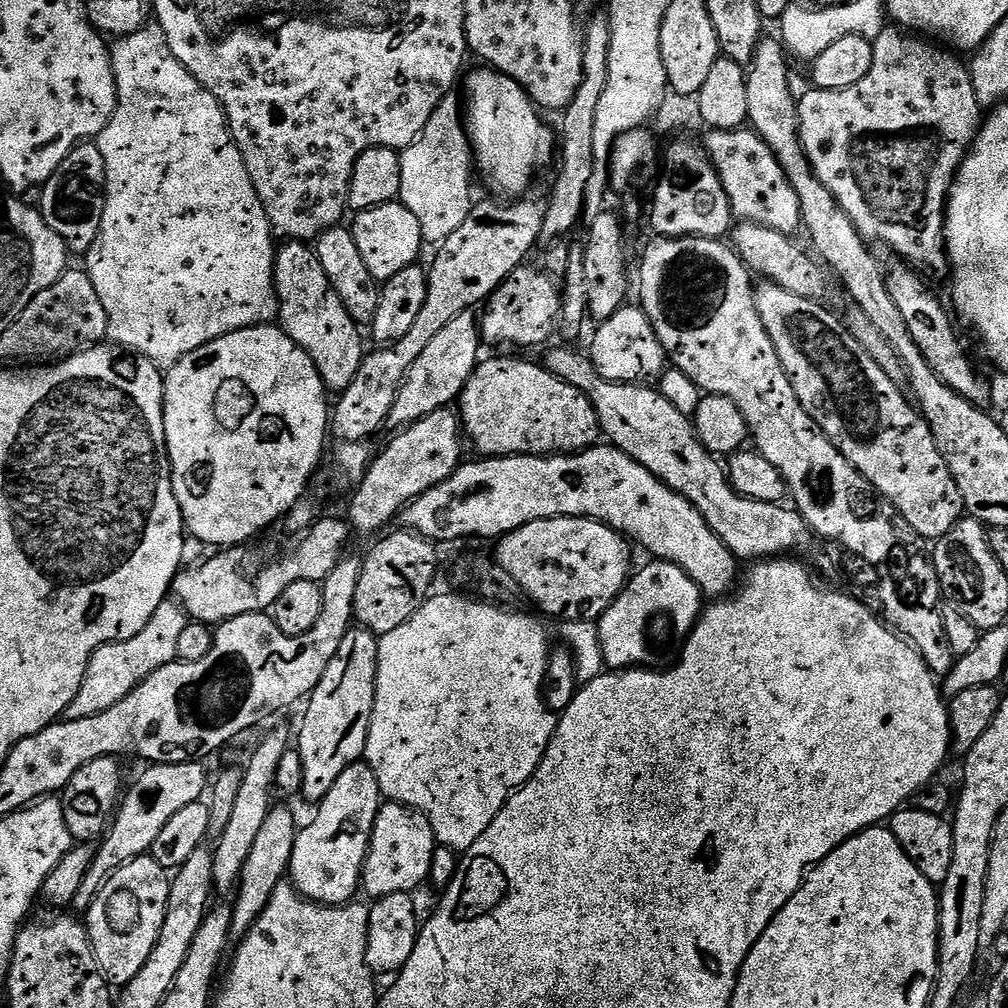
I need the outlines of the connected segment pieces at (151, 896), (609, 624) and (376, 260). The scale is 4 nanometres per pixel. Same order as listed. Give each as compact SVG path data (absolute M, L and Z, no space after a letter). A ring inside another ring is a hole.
M147 855L117 868L109 880L99 885L100 893L88 908L86 927L96 961L109 985L129 984L146 966L166 918L169 883L169 873Z
M653 559L652 564L645 568L637 567L628 577L622 591L616 595L616 600L600 615L596 624L596 633L600 639L600 653L604 655L605 665L612 670L627 670L633 666L652 666L659 656L668 651L679 649L684 641L692 635L692 630L700 619L702 611L702 593L678 566L665 560Z
M393 202L374 206L365 212L355 213L354 219L356 221L350 224L350 231L358 246L358 254L362 254L366 270L377 282L394 278L394 274L401 273L421 259L420 244L425 243L424 235L418 226L418 218L414 218L404 204Z

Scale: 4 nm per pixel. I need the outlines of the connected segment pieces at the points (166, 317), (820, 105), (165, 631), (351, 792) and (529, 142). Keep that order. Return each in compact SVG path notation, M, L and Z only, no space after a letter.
M149 26L129 36L121 36L111 45L110 51L112 73L116 79L116 109L98 137L98 147L106 170L104 209L98 234L86 253L86 271L90 282L94 282L94 290L98 290L102 310L106 312L108 336L119 347L153 360L157 368L167 370L173 368L186 354L206 346L206 342L214 342L214 338L222 338L234 330L252 328L256 324L273 323L276 285L272 282L272 268L276 265L277 249L272 248L272 223L268 221L266 210L250 182L250 174L242 162L242 154L232 141L224 107L218 102L218 98L214 98L214 94L210 94L210 90L206 90L196 81L194 74L190 74L190 70L186 70L182 62L178 62L178 58L174 58L168 40L159 27Z
M885 26L884 29L881 30L879 38L877 40L872 41L872 49L874 50L874 62L870 66L870 74L866 74L866 78L862 78L862 82L854 82L854 86L846 86L842 90L826 90L825 88L813 87L811 89L812 92L808 92L803 97L802 95L798 100L798 115L800 118L800 141L802 142L802 146L804 147L804 153L806 154L806 158L812 169L814 170L814 174L824 183L826 186L826 190L830 192L836 199L838 206L842 208L845 214L852 219L852 225L860 232L860 235L867 238L869 241L872 240L881 240L882 243L885 244L888 248L893 248L894 251L897 252L898 255L901 256L901 261L907 262L913 269L923 270L925 273L928 272L940 272L945 271L946 268L946 249L944 246L944 217L946 215L946 205L948 202L948 194L952 191L952 182L956 178L956 172L960 169L960 164L963 162L965 155L969 148L972 146L972 141L975 140L977 131L982 123L982 112L980 116L980 111L982 111L982 105L978 97L974 94L974 86L972 85L972 74L967 63L964 64L959 60L956 55L951 51L945 50L943 47L935 48L932 44L923 44L923 39L917 38L915 35L909 34L907 31L901 30L896 26Z
M171 599L163 600L158 610L150 614L150 622L146 622L146 626L142 626L142 630L138 630L134 638L97 648L86 666L82 686L78 686L78 694L74 694L74 702L70 702L63 719L77 720L102 714L110 710L110 706L122 702L122 698L129 696L147 676L154 674L154 670L177 663L178 641L189 622L188 613L179 604Z
M357 762L349 766L341 776L330 786L326 798L321 800L315 809L316 817L308 825L301 827L296 833L294 842L294 854L290 858L287 879L293 888L304 897L316 904L338 905L351 903L352 896L362 884L362 873L364 871L364 859L368 853L368 843L372 837L372 827L376 816L380 812L382 797L378 780L368 768L367 763Z
M480 66L480 69L477 72L472 72L468 77L465 75L463 77L464 80L464 96L468 99L468 108L466 104L466 135L468 137L469 145L472 149L472 154L474 157L474 168L478 173L479 179L480 176L485 180L486 183L489 184L490 187L493 188L496 192L501 192L501 197L504 198L520 198L525 195L524 192L528 187L532 184L532 167L535 166L536 163L540 160L540 139L543 138L544 132L540 129L540 116L541 113L538 111L537 105L532 103L531 98L529 98L527 92L524 91L524 87L522 87L518 82L514 82L514 78L510 78L509 76L504 76L502 73L496 71L495 68L489 68L487 66Z

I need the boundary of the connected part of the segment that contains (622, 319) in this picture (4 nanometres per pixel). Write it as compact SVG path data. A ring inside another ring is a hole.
M622 307L597 328L600 329L592 336L590 355L599 379L616 380L620 384L648 382L651 381L648 380L651 376L656 376L663 370L664 364L666 366L666 357L643 308Z

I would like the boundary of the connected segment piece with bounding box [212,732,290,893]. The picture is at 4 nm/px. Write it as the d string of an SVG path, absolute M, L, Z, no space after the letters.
M272 732L256 749L252 752L252 757L248 760L248 765L243 765L243 778L238 791L238 798L235 799L234 811L231 813L230 822L226 825L219 840L215 841L212 852L212 887L217 893L231 893L235 889L242 866L246 864L246 858L250 858L250 850L254 850L254 841L258 838L258 833L262 828L262 822L268 817L270 809L273 807L272 788L274 792L274 781L278 776L278 769L282 762L282 754L289 751L288 736L284 732Z

